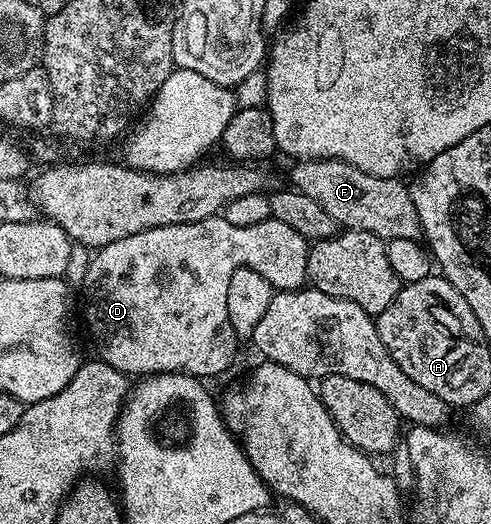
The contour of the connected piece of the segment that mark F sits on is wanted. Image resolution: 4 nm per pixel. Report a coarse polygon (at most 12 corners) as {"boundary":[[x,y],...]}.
{"boundary":[[301,160],[291,187],[341,229],[421,239],[412,189],[345,160]]}

